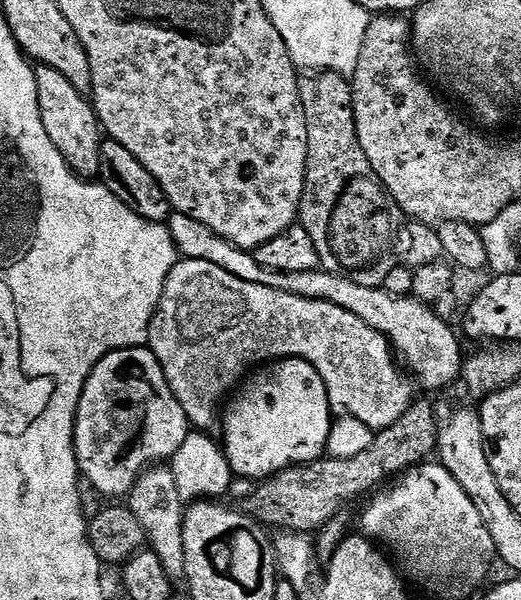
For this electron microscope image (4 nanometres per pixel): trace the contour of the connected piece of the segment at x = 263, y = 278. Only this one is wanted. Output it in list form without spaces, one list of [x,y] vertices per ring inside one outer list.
[[[171,211],[168,230],[172,234],[172,242],[178,248],[179,257],[212,262],[212,266],[220,266],[220,270],[228,270],[228,274],[236,274],[240,282],[256,282],[260,286],[296,294],[300,298],[332,302],[356,314],[356,318],[364,318],[364,322],[368,322],[372,330],[386,336],[401,363],[407,369],[411,368],[409,371],[419,385],[422,383],[426,388],[446,388],[453,380],[457,381],[461,377],[464,351],[462,352],[461,346],[458,345],[458,336],[446,325],[449,323],[443,317],[437,316],[427,304],[422,304],[410,296],[393,296],[383,287],[360,286],[340,274],[331,272],[319,270],[304,274],[284,274],[264,270],[264,266],[256,262],[253,251],[238,248],[232,242],[220,238],[220,234],[208,230],[208,226],[196,222],[196,218],[188,218],[188,214]]]

